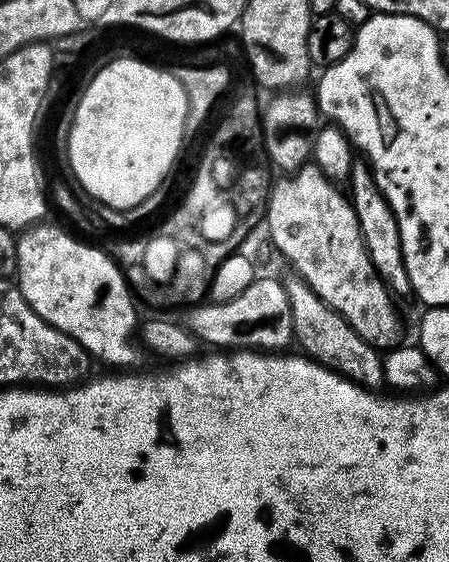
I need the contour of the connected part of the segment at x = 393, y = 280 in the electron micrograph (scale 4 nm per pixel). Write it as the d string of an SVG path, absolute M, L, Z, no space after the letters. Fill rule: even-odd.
M357 157L353 160L353 168L348 177L348 184L353 185L351 202L357 211L357 219L361 225L361 236L365 239L365 248L373 262L373 269L384 279L386 286L394 296L409 295L409 274L405 268L405 258L401 248L401 234L395 213L389 207L385 196L377 190L377 180L372 167L364 158Z

